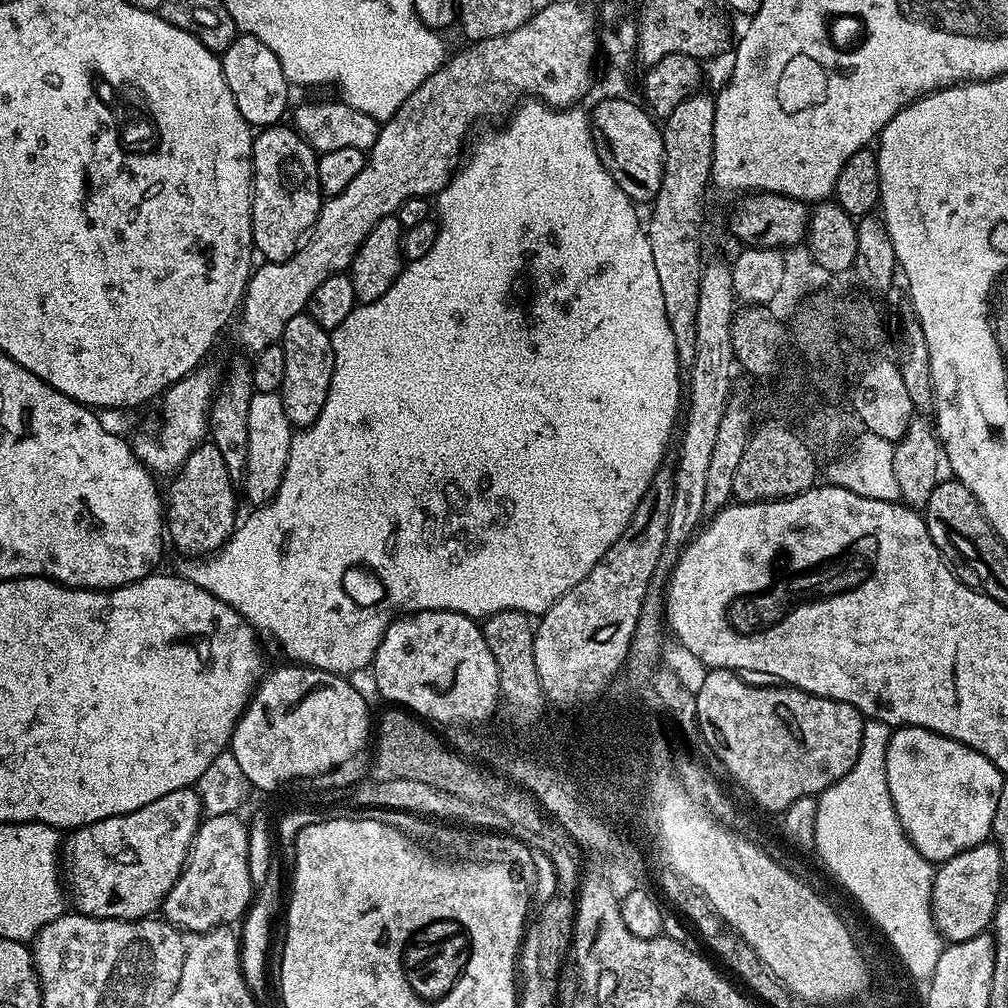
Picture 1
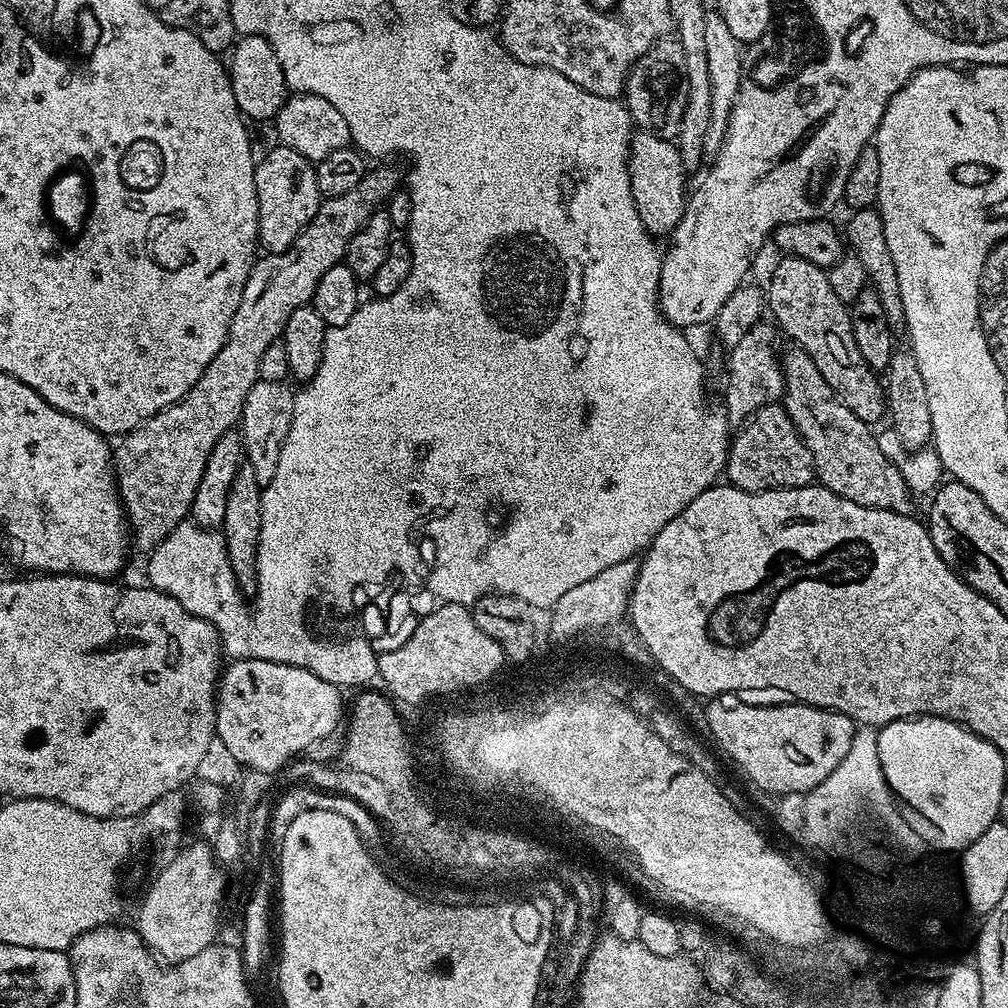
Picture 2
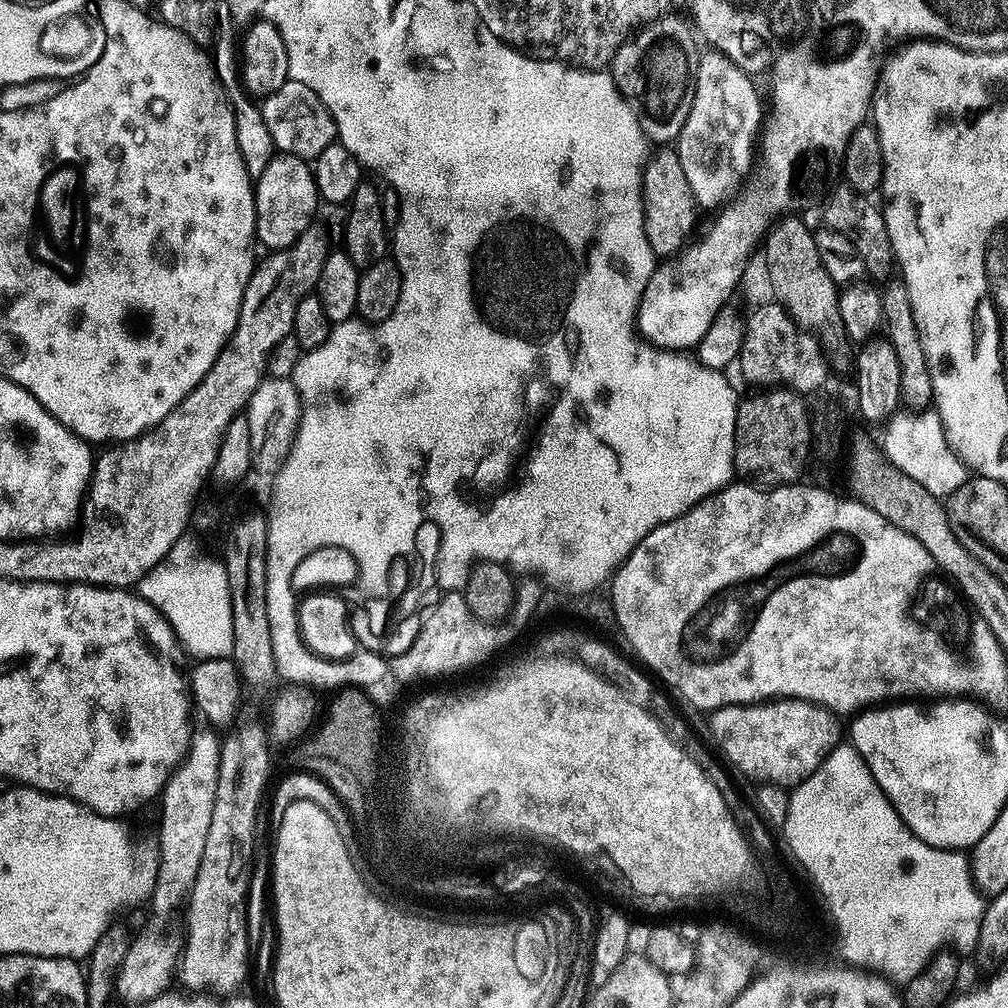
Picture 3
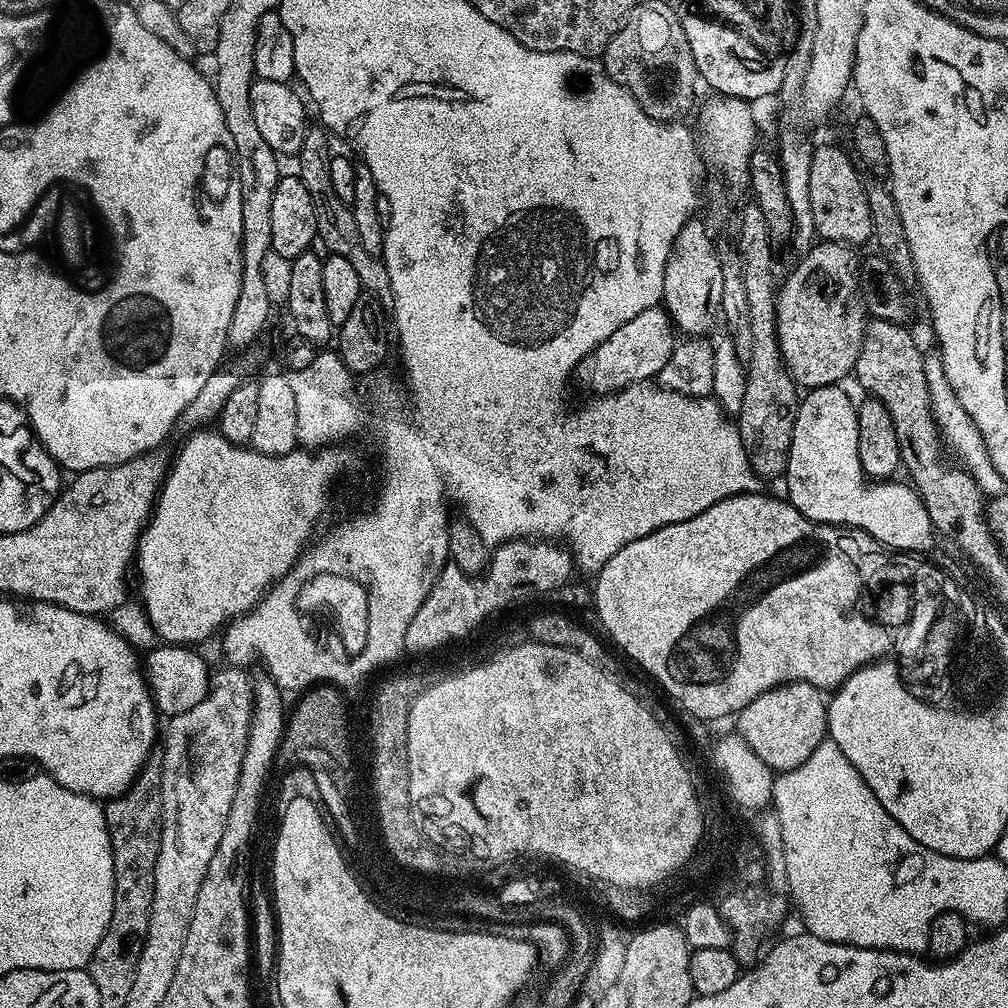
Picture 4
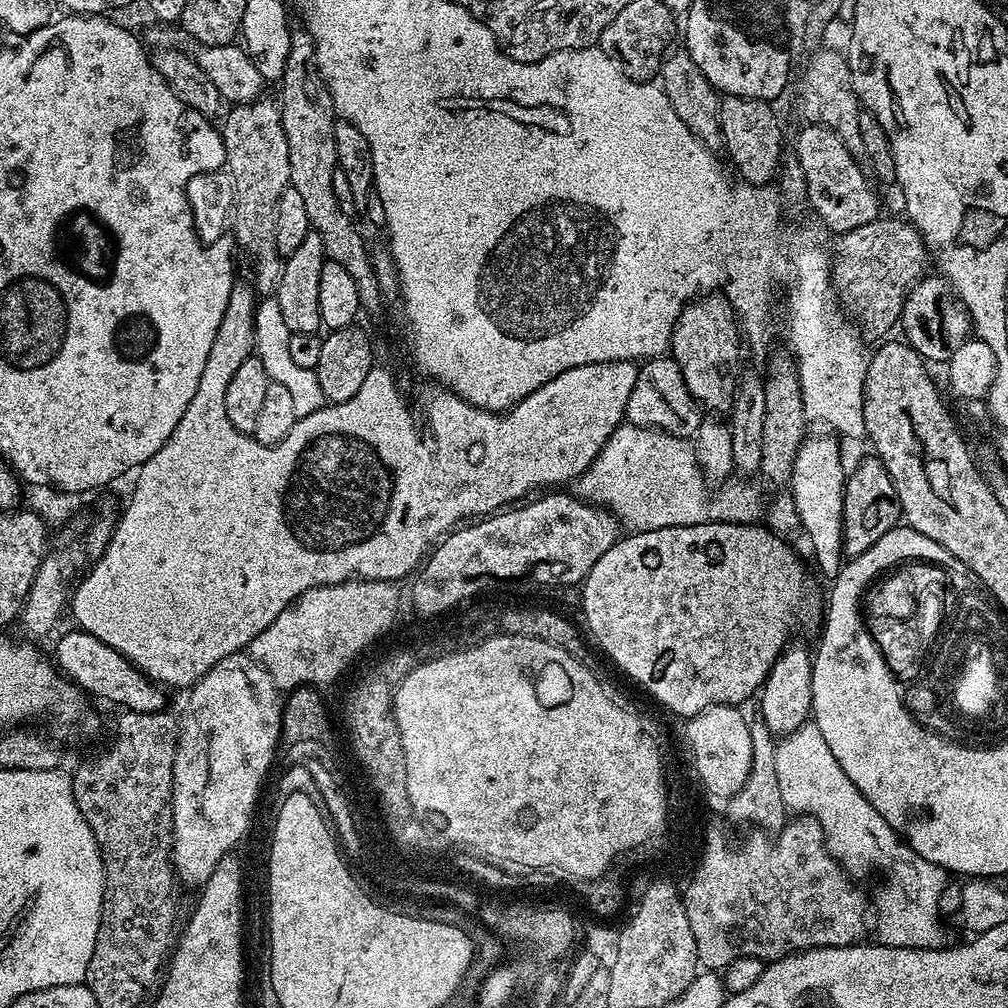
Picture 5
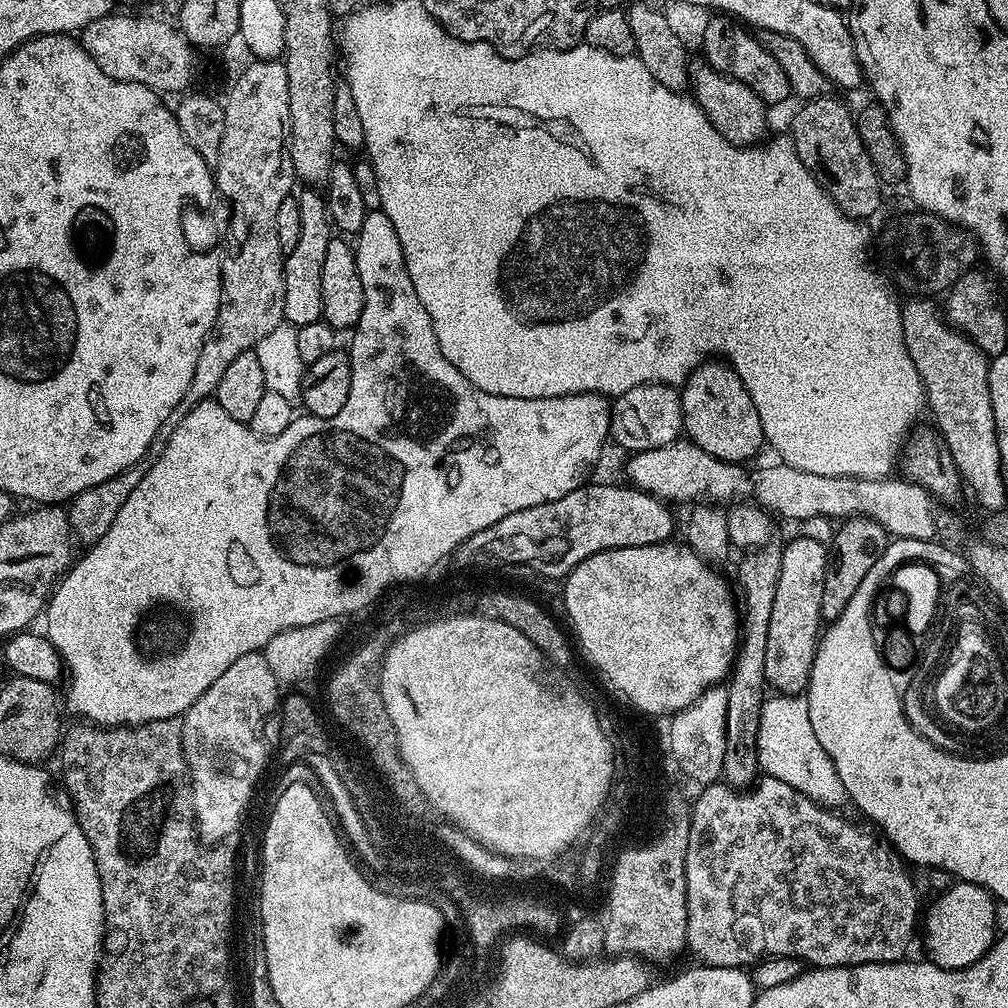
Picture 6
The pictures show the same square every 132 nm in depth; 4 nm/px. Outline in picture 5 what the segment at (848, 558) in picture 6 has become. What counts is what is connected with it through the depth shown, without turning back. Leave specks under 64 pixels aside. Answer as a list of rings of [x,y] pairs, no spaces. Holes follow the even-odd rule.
[[[878,458],[864,460],[856,469],[847,473],[844,481],[844,523],[842,552],[845,557],[863,557],[878,543],[887,531],[899,525],[902,520],[898,494],[886,466]]]

